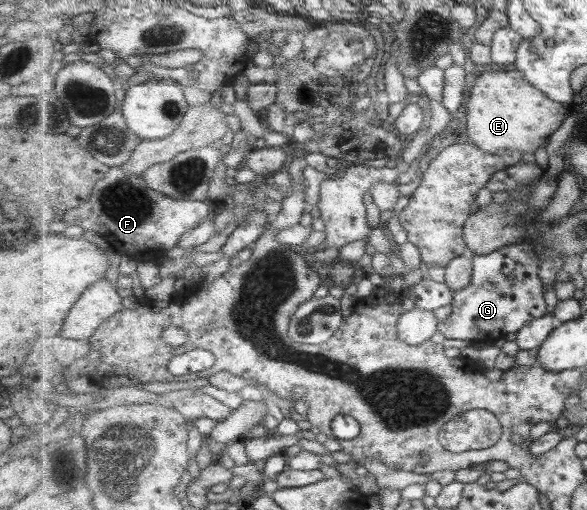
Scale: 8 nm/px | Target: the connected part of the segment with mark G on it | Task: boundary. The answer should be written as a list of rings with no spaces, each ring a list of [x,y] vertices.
[[[515,243],[489,255],[474,255],[473,258],[475,272],[472,285],[456,293],[453,315],[440,323],[439,332],[447,339],[499,344],[509,333],[519,334],[527,323],[552,312],[533,244]]]

